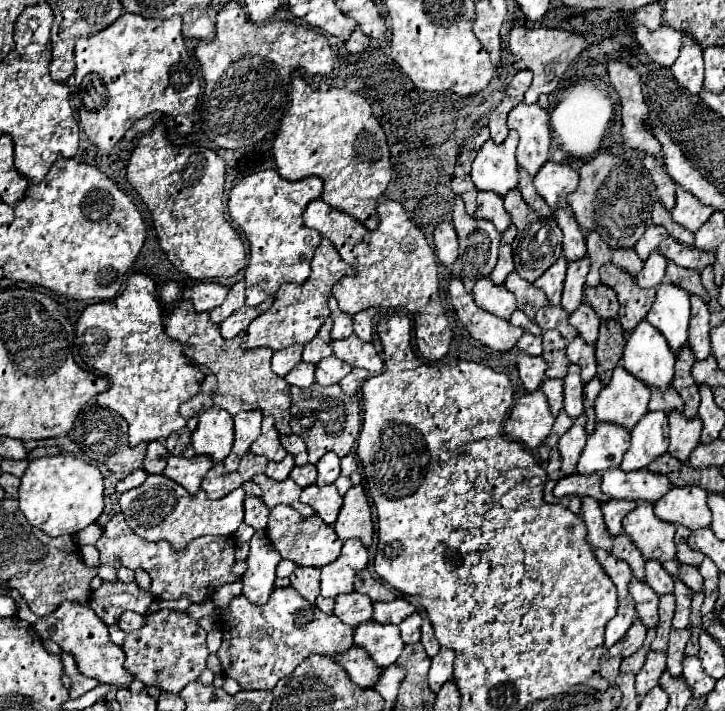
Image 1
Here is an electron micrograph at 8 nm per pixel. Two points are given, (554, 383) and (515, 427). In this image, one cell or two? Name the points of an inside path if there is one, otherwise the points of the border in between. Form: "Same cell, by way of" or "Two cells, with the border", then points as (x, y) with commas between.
Two cells, with the border (540, 389), (542, 389), (542, 392), (546, 395), (550, 412), (555, 417)

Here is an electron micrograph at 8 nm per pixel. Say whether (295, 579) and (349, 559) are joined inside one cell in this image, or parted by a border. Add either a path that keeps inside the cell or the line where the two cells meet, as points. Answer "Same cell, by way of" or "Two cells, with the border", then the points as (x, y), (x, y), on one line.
Two cells, with the border (320, 569), (320, 594), (324, 598), (332, 597), (333, 599), (335, 599)

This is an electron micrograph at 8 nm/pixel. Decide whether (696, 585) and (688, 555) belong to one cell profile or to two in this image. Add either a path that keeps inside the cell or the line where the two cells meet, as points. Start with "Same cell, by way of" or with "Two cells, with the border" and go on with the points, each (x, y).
Two cells, with the border (676, 558), (680, 562), (683, 562), (684, 564), (691, 564), (692, 566), (699, 567)

